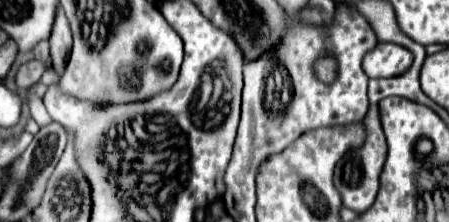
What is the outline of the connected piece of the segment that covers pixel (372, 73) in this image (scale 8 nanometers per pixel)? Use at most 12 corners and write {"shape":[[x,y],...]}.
{"shape":[[379,42],[363,58],[369,78],[407,72],[413,54]]}

